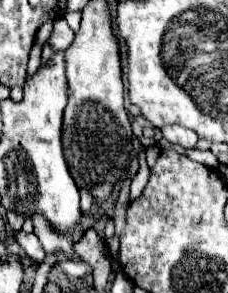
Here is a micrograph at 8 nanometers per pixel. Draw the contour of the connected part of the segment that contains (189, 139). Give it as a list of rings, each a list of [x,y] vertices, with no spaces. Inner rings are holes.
[[[165,126],[165,128],[161,128],[161,132],[163,132],[163,136],[171,142],[171,144],[179,144],[179,146],[183,146],[183,148],[195,148],[195,144],[199,142],[199,136],[193,132],[193,130],[187,130],[187,128],[183,128],[183,126]]]

